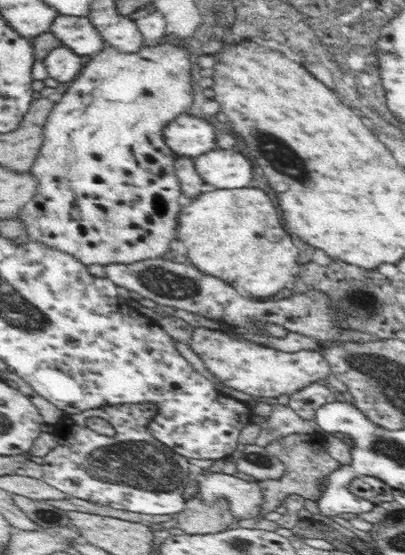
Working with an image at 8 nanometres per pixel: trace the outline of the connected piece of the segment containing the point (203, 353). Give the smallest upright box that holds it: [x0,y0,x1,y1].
[189,327,331,397]

